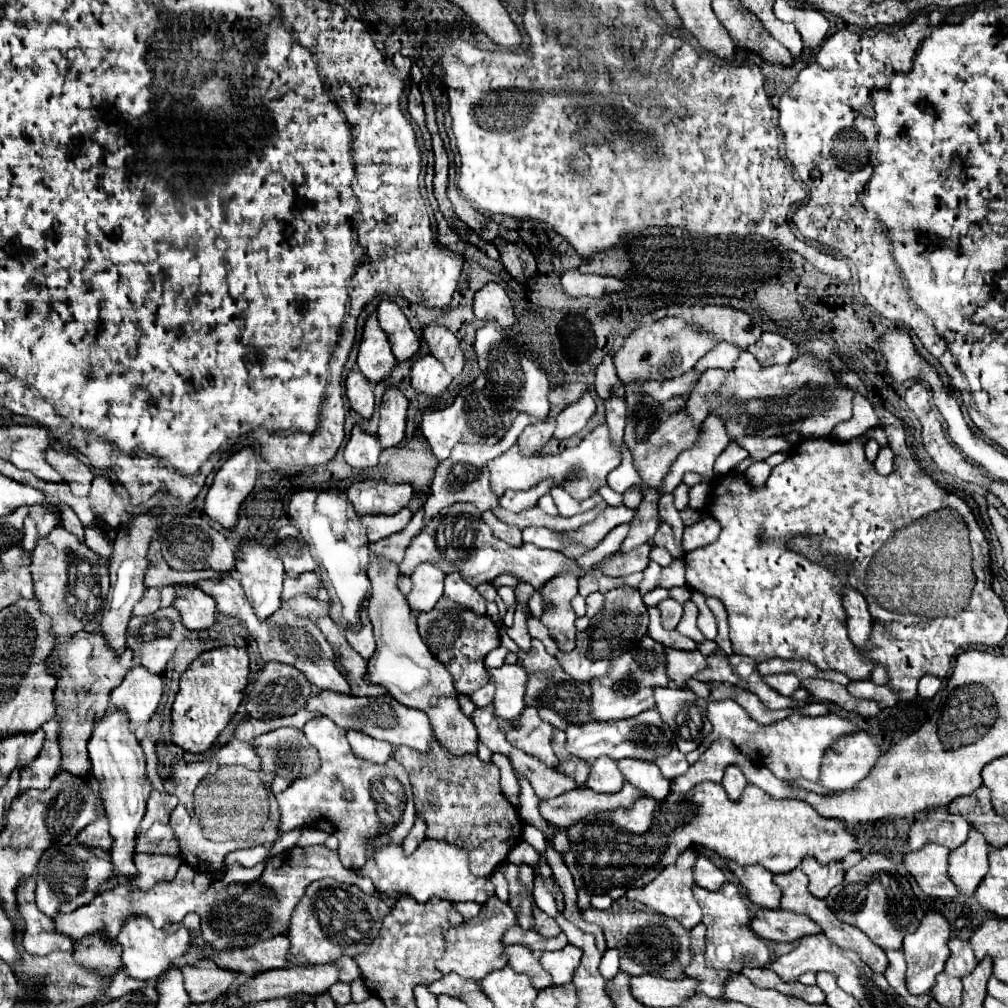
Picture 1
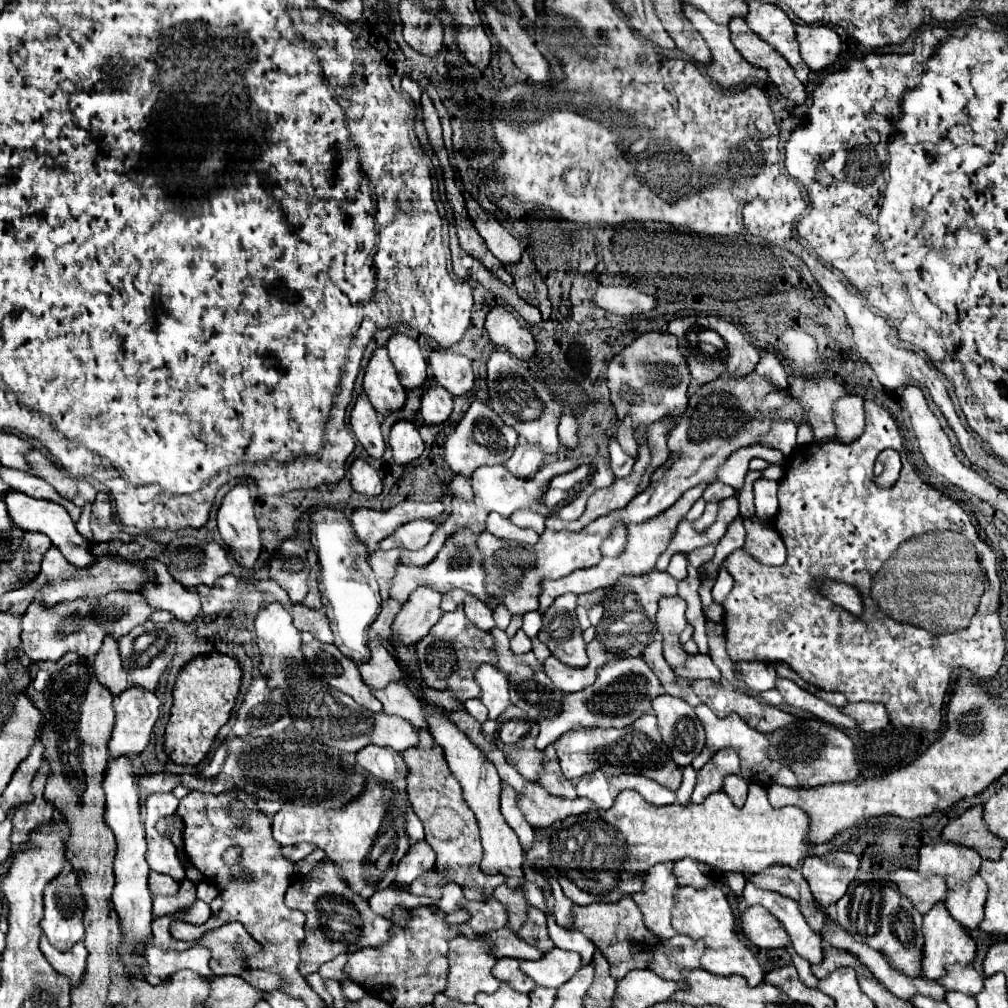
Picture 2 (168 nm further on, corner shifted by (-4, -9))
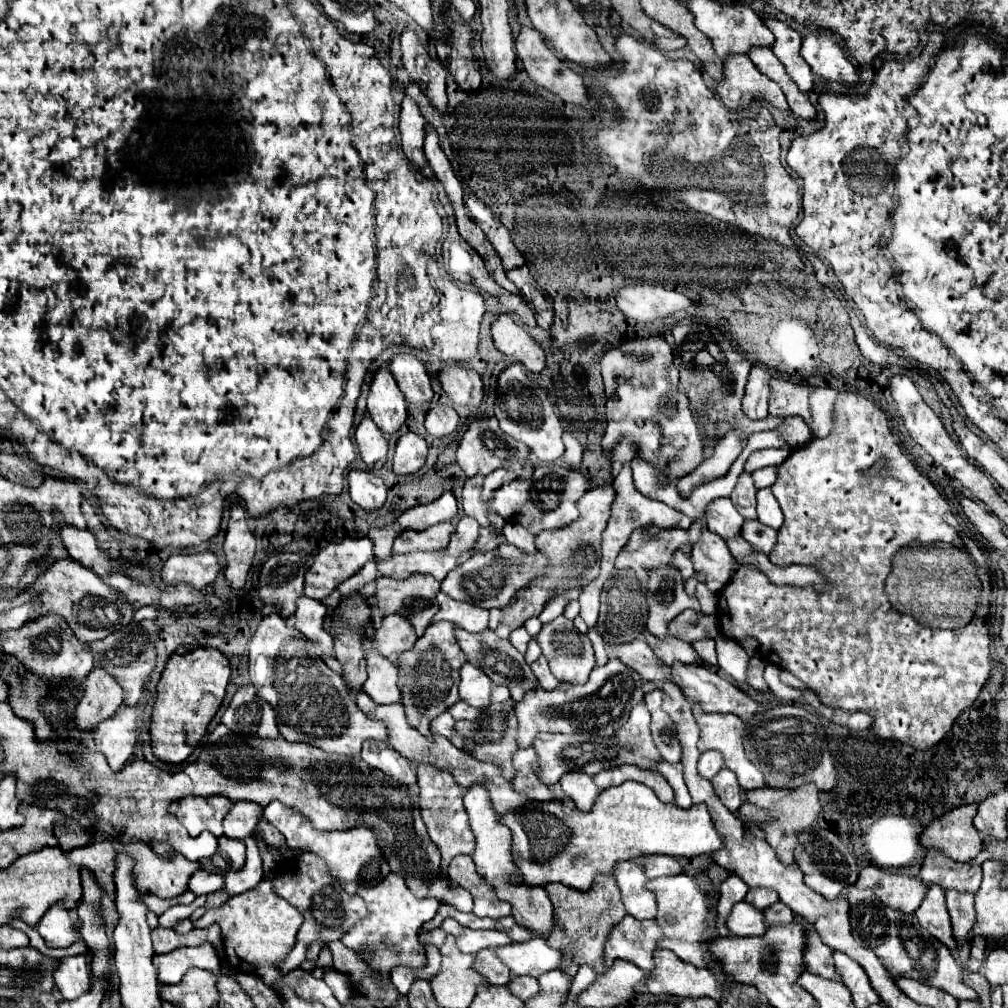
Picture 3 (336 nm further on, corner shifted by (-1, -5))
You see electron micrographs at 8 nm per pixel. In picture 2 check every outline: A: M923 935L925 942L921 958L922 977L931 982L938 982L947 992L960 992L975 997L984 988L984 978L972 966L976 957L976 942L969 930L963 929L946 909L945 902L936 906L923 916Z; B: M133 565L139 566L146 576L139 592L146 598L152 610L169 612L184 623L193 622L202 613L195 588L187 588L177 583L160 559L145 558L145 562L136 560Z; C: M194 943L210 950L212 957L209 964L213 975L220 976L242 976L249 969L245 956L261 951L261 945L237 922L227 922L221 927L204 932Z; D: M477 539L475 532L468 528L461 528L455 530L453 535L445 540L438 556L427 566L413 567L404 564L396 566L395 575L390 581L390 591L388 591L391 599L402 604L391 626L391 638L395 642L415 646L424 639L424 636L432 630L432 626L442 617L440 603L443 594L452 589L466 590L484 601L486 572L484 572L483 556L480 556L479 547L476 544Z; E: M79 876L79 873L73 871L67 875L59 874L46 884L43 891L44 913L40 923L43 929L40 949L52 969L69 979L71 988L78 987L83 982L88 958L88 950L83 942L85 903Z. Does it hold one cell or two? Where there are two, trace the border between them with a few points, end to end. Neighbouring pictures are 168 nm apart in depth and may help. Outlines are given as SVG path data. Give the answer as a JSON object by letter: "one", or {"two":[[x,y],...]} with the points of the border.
{"A":{"two":[[971,964],[962,966],[954,963],[949,965],[937,981]]},"B":"one","C":"one","D":{"two":[[443,593],[428,586],[420,586],[402,604]]},"E":{"two":[[43,936],[60,951],[67,950],[75,942],[82,942]]}}

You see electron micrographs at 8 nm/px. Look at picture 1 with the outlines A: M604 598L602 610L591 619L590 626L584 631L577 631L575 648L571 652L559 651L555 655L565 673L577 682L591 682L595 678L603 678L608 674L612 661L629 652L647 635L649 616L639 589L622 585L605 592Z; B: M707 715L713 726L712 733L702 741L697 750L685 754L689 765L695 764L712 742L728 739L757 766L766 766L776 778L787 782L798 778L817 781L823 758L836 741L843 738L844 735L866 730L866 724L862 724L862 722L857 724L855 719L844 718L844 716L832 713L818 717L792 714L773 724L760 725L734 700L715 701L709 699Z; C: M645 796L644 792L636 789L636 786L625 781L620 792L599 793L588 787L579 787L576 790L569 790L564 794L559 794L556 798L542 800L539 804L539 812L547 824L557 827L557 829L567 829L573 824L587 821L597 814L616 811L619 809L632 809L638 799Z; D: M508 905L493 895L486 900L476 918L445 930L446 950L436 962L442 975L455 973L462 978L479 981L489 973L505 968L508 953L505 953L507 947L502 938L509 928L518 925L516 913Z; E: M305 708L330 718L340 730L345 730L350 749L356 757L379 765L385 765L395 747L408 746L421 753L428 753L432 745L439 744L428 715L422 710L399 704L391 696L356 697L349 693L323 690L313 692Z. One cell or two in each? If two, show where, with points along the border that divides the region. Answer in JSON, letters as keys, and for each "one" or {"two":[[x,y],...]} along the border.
{"A":"one","B":"one","C":"one","D":"one","E":{"two":[[345,731],[350,728],[359,730],[376,739],[385,740],[394,747]]}}

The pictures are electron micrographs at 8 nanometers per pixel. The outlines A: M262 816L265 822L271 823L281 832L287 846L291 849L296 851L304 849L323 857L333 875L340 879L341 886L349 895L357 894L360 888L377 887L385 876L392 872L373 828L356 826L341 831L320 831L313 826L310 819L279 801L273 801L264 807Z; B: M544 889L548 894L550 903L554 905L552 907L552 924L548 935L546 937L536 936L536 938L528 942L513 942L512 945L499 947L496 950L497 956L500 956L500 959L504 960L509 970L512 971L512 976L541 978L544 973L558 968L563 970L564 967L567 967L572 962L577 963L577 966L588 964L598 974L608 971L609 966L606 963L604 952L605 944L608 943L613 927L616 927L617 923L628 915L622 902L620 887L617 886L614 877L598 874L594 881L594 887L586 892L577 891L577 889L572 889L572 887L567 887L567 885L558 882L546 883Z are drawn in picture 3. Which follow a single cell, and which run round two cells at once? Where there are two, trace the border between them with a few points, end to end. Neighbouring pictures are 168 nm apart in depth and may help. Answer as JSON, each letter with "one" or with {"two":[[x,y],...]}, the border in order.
{"A":"one","B":{"two":[[545,937],[548,944],[563,952],[564,957],[560,967]]}}

